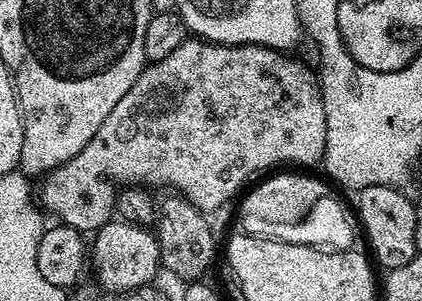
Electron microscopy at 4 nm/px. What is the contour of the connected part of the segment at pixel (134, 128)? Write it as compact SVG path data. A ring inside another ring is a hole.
M198 38L184 40L181 46L177 46L177 50L173 50L173 54L148 63L144 67L137 82L133 82L129 94L125 94L125 98L121 98L121 102L117 102L117 106L113 106L109 118L105 118L105 122L101 122L101 130L97 130L97 134L93 134L93 138L89 138L89 146L85 146L85 150L81 150L81 154L69 158L69 162L57 166L52 172L48 172L46 176L42 177L40 184L43 185L37 188L37 200L42 211L47 214L52 212L58 223L76 228L78 232L94 234L116 215L117 187L115 188L115 184L119 184L118 186L146 186L151 190L167 187L167 190L172 193L183 196L200 212L212 214L211 212L217 211L218 208L225 207L231 199L234 201L244 189L254 185L260 178L266 177L272 170L279 170L284 166L307 170L310 169L307 168L310 164L318 165L323 159L326 146L325 102L320 92L320 85L317 83L316 73L314 71L311 73L301 61L294 60L291 56L294 55L278 48L266 48L256 44L211 44L207 40Z

